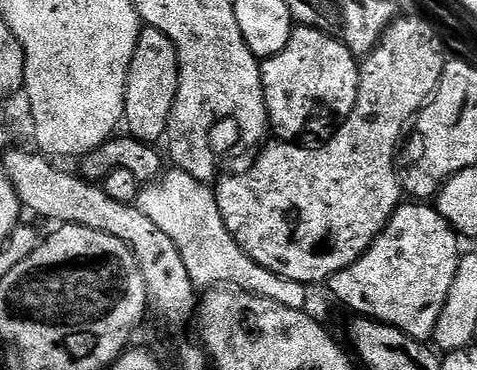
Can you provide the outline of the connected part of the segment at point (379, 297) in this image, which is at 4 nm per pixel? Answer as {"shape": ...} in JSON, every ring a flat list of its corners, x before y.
{"shape":[[403,203,395,210,389,223,371,244,369,251,357,263,345,271,333,275,329,282,331,293,343,305,348,305,352,314,384,321,394,329,409,334,416,339,427,339,434,334,437,319,447,302,449,287,453,287,453,275,457,275,461,238,449,222,439,214,431,203]]}

